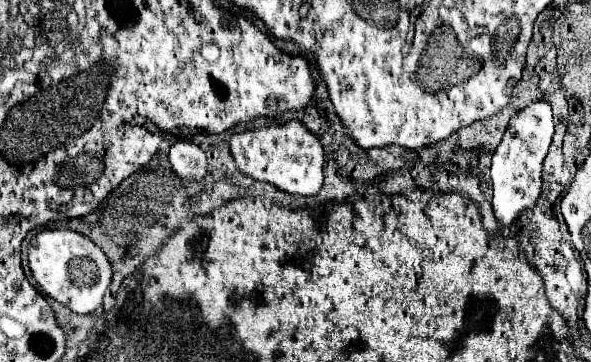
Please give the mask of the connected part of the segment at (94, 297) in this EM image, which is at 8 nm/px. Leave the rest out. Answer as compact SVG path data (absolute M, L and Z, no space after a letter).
M45 229L31 239L29 267L39 287L55 301L79 315L93 313L111 283L111 263L107 255L83 233L71 229Z

